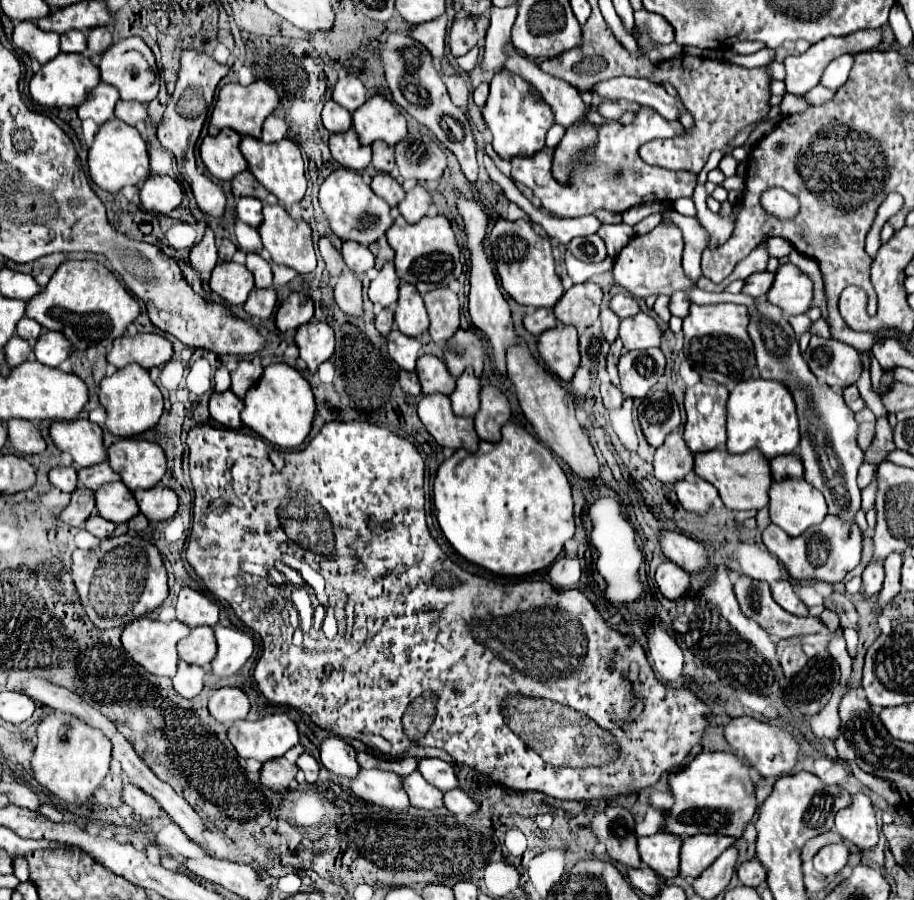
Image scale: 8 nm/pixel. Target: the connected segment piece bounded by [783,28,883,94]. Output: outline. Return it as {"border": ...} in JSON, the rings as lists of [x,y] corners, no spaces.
{"border":[[[883,28],[859,30],[859,32],[853,32],[849,36],[829,36],[829,38],[823,38],[821,42],[813,44],[807,52],[795,54],[795,56],[787,56],[785,62],[783,62],[785,70],[787,70],[787,78],[785,78],[787,92],[793,92],[793,94],[805,94],[805,92],[809,92],[811,88],[815,88],[819,84],[821,74],[829,66],[831,60],[835,60],[841,54],[859,54],[859,52],[875,50],[875,48],[881,46],[881,42],[883,42]]]}

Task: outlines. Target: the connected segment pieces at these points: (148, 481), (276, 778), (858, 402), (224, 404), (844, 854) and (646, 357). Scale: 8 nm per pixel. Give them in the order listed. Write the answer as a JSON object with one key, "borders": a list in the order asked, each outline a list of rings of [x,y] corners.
{"borders":[[[[119,438],[109,448],[109,466],[121,476],[129,490],[153,488],[167,470],[167,456],[155,442]]],[[[273,758],[261,768],[261,784],[271,790],[287,790],[289,784],[295,780],[297,770],[299,768],[287,762],[287,758]]],[[[855,384],[843,390],[843,398],[845,398],[845,404],[847,404],[853,412],[859,412],[859,410],[865,408],[865,402],[863,402],[863,398],[859,396],[859,390],[857,390]]],[[[231,390],[211,394],[209,412],[219,424],[223,424],[227,428],[235,428],[235,430],[241,428],[241,418],[239,418],[241,410],[243,410],[241,398],[237,398]]],[[[839,842],[839,844],[829,844],[821,848],[813,858],[813,864],[819,874],[833,876],[841,872],[841,868],[847,864],[847,858],[849,858],[849,848],[843,842]]],[[[659,348],[625,352],[619,358],[621,392],[629,398],[643,398],[663,376],[665,356]]]]}

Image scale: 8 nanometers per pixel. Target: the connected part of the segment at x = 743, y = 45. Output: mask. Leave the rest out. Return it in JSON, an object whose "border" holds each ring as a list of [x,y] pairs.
{"border":[[[737,42],[737,44],[733,44],[733,50],[739,54],[751,54],[751,52],[761,50],[763,46],[765,46],[763,42]]]}

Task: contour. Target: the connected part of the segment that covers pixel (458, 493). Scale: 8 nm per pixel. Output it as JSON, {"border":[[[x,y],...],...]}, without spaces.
{"border":[[[507,422],[501,432],[501,442],[479,442],[477,452],[461,448],[439,466],[433,484],[433,504],[445,538],[463,558],[495,574],[523,576],[547,568],[559,556],[563,544],[573,538],[573,498],[563,468],[545,444],[513,422]]]}

